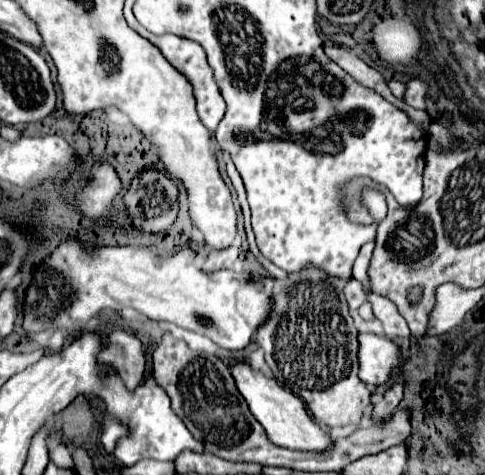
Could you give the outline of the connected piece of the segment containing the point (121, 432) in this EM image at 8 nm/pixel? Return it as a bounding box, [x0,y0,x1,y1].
[101,416,127,454]

